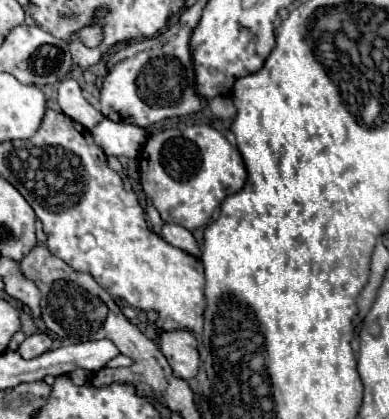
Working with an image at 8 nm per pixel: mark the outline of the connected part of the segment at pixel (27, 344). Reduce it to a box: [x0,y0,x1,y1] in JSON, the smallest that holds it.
[18,334,52,358]

